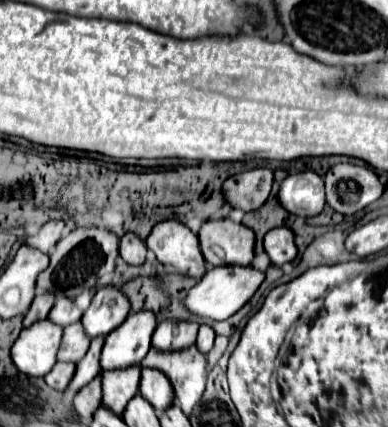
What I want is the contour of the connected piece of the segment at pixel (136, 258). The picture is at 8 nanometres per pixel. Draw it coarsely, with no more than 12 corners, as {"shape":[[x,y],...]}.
{"shape":[[137,235],[121,237],[119,255],[143,265],[147,247]]}

